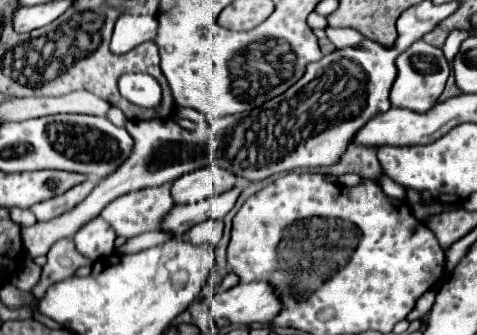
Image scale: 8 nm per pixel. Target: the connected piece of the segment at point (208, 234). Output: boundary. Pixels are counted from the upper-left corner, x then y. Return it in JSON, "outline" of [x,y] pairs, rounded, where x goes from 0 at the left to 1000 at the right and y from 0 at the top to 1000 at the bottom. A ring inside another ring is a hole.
{"outline":[[[432,657],[432,663],[403,675],[373,710],[382,710],[386,722],[403,722],[403,728],[453,728],[465,710],[465,693],[470,693],[465,657]]]}

